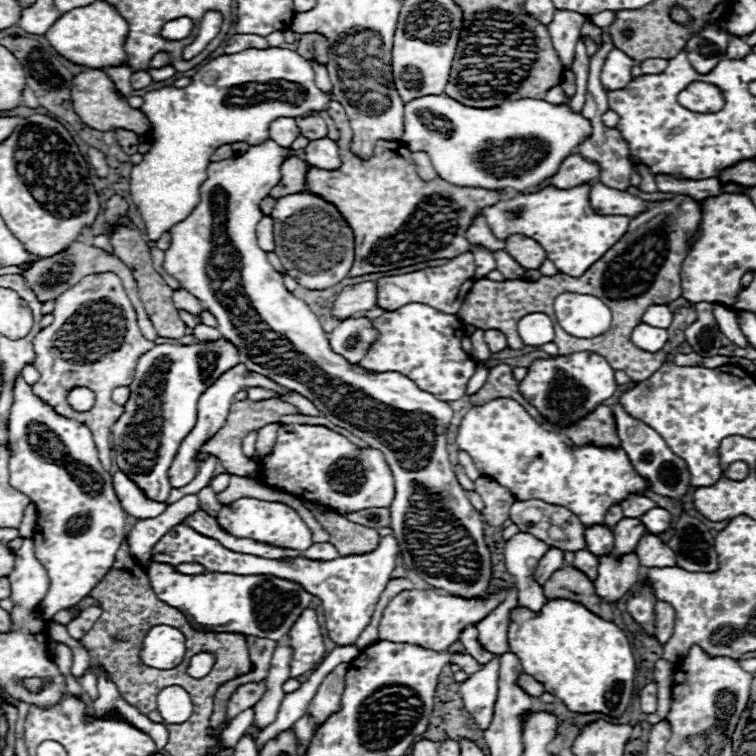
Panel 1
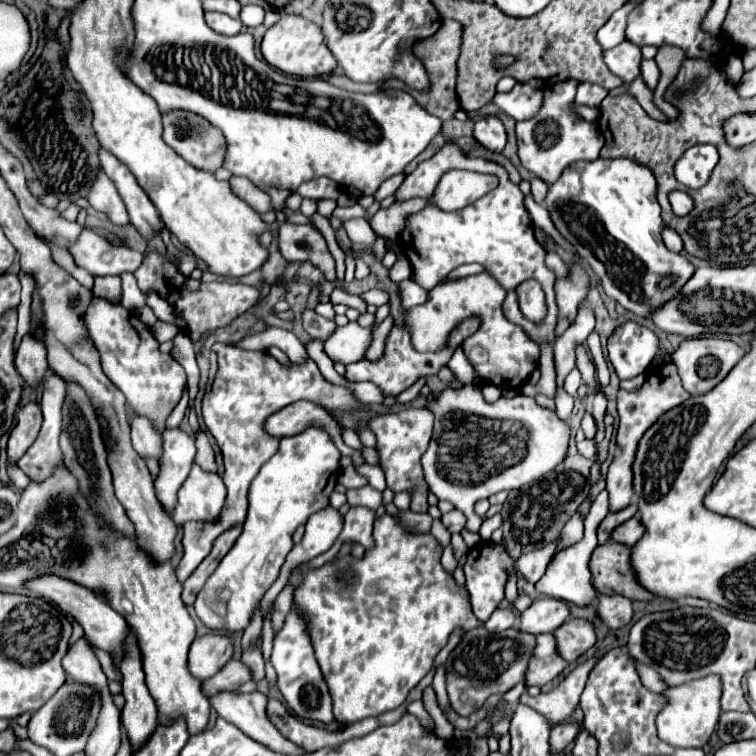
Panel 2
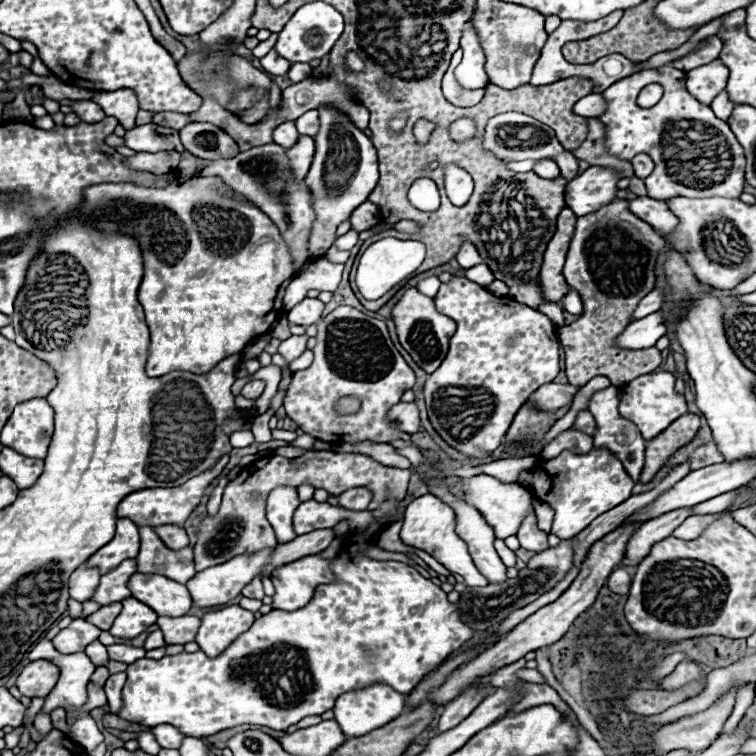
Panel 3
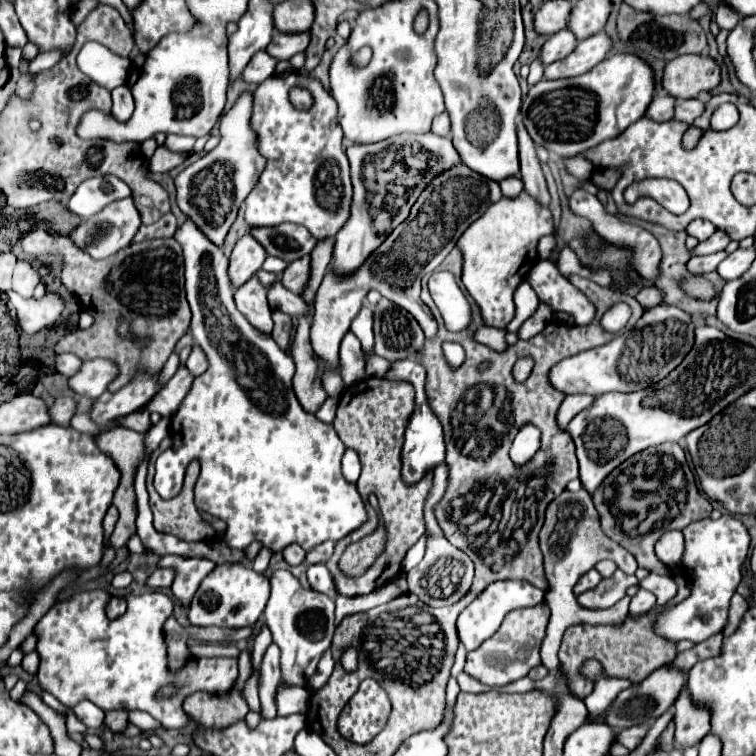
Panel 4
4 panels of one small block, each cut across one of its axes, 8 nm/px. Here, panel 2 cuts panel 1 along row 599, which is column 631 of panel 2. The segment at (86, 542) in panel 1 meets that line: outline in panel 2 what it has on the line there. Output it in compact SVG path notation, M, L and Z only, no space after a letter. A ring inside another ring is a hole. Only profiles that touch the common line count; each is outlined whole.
M622 42L610 50L604 50L604 62L614 76L622 78L624 86L630 86L640 76L642 54L638 46Z

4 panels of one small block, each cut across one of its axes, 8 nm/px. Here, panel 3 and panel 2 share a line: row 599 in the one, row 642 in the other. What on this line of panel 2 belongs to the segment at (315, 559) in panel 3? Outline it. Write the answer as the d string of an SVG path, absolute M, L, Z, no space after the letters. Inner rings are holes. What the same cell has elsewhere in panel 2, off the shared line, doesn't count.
M290 610L290 614L284 620L282 630L274 636L274 650L272 650L272 664L278 674L278 688L284 694L284 700L288 708L298 718L310 718L320 722L332 722L332 700L326 688L326 682L322 678L320 666L314 658L314 648L310 642L310 628L306 626L306 614L300 610Z

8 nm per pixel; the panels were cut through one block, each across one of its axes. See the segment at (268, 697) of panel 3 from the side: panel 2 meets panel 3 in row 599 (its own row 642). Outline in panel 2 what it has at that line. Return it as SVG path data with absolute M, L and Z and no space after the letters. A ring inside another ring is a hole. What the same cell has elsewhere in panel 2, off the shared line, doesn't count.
M384 514L374 522L374 540L376 546L366 550L362 560L346 556L338 564L324 564L322 568L308 570L304 582L294 592L294 604L310 620L312 646L328 684L334 720L338 724L354 724L398 708L406 700L408 692L430 672L432 662L438 650L446 646L450 632L456 626L472 630L480 624L470 610L468 592L444 572L440 564L442 550L434 536L406 534L398 526L396 518ZM342 568L350 568L354 574L354 582L350 586L344 586L336 578Z

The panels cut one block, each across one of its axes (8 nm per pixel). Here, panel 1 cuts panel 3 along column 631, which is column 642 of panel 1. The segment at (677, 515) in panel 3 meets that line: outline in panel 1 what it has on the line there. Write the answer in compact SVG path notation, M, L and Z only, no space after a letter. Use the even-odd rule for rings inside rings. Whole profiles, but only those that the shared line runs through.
M644 534L644 538L640 540L638 548L636 548L640 566L648 566L648 568L674 568L676 564L676 554L664 544L660 542L658 536L654 534Z

